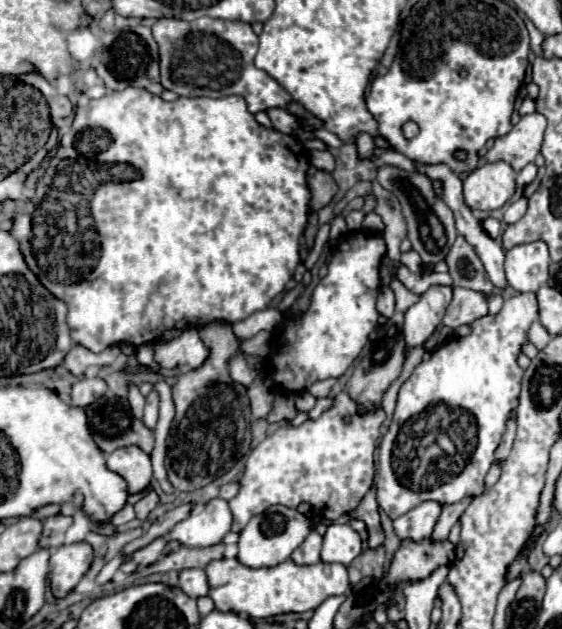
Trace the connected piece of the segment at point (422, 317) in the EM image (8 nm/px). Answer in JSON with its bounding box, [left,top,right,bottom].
[404,285,452,349]

